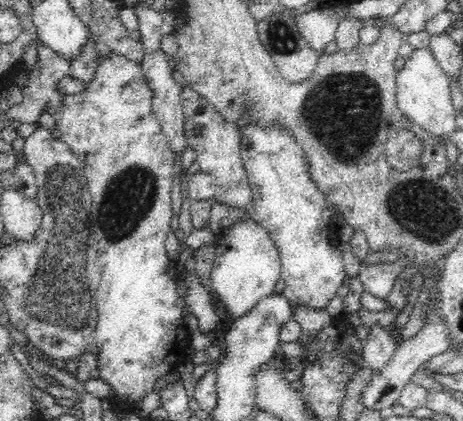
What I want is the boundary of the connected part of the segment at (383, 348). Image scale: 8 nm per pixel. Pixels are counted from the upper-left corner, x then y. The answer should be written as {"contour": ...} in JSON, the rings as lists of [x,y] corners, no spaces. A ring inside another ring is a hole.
{"contour":[[[374,326],[364,340],[362,353],[364,365],[375,373],[380,373],[382,367],[397,350],[398,344],[390,336],[389,328]]]}

